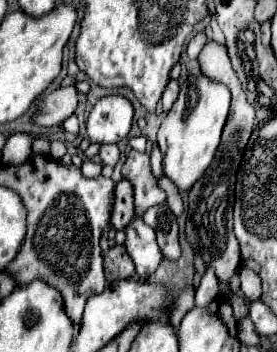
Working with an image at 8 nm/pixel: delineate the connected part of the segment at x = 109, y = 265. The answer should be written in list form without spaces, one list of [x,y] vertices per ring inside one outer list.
[[[115,245],[107,251],[105,255],[105,277],[109,283],[119,281],[119,279],[129,279],[133,277],[135,269],[133,269],[133,261],[127,255],[123,245]]]

